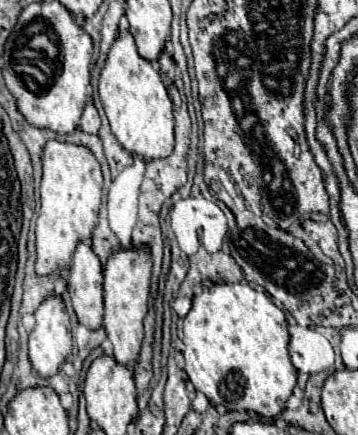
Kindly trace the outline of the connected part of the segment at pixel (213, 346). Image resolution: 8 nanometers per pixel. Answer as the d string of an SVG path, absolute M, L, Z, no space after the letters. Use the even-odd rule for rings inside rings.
M214 284L210 288L204 288L200 290L194 298L192 298L192 308L190 312L186 314L184 318L184 334L182 334L182 342L184 342L184 358L186 358L186 374L190 378L190 382L194 384L194 388L198 392L202 392L210 402L214 402L216 408L224 408L224 410L254 410L256 414L260 416L266 416L266 418L274 418L278 416L278 412L282 412L286 408L286 400L290 398L294 386L296 386L296 368L292 366L290 362L290 354L288 354L288 340L290 340L290 334L288 334L288 324L286 324L286 316L284 312L272 302L272 298L264 292L264 290L254 290L250 288L248 284Z

